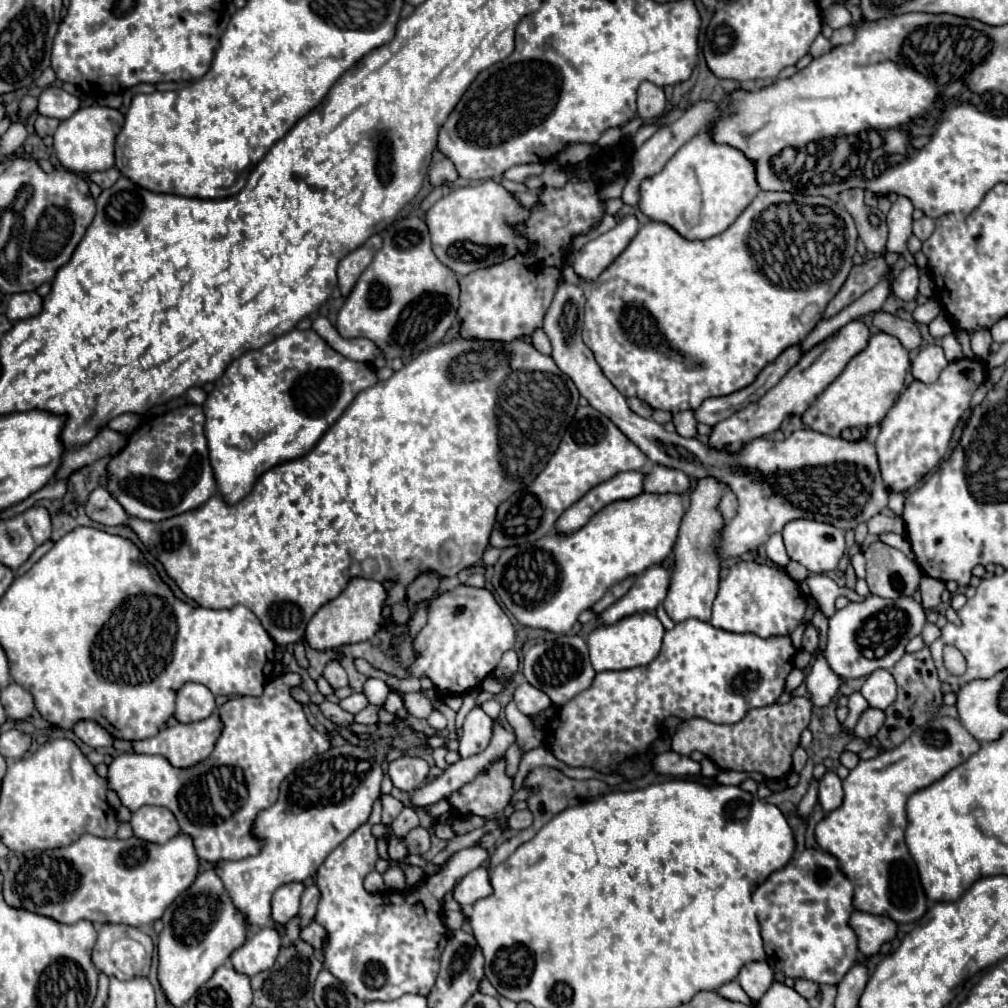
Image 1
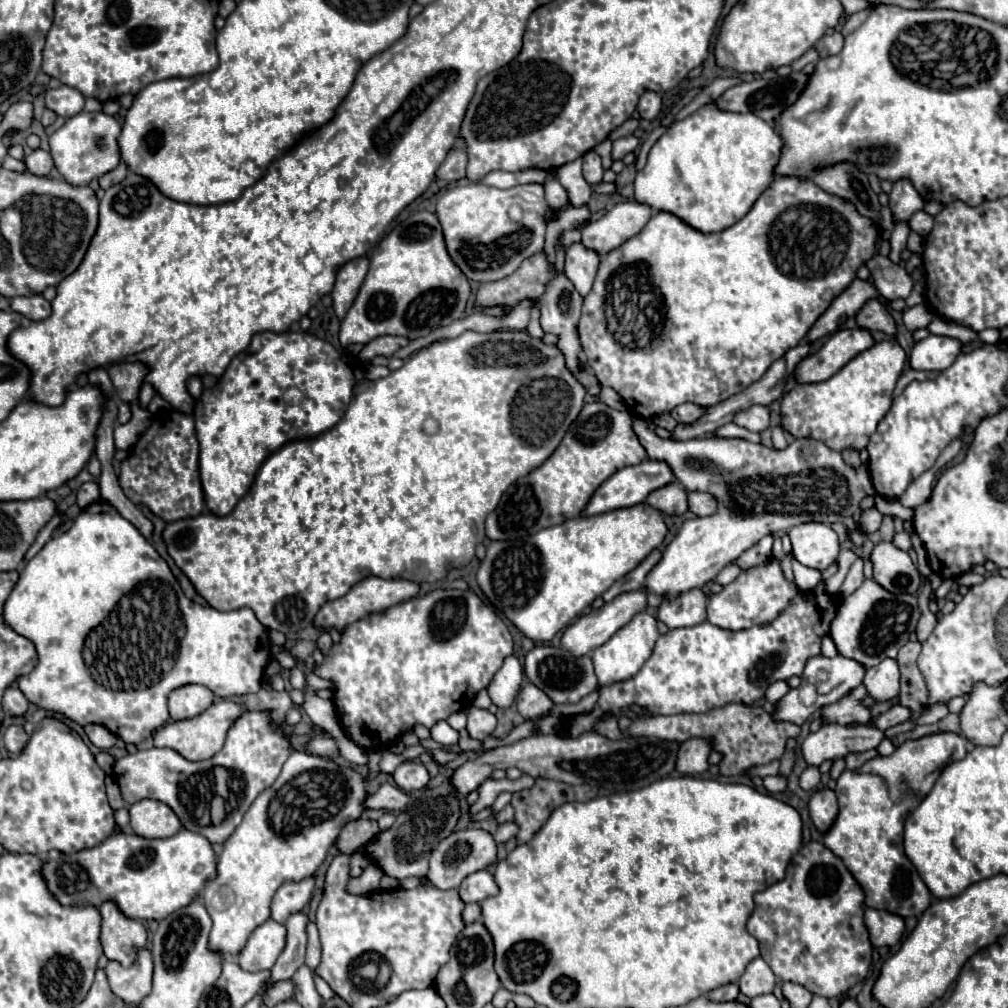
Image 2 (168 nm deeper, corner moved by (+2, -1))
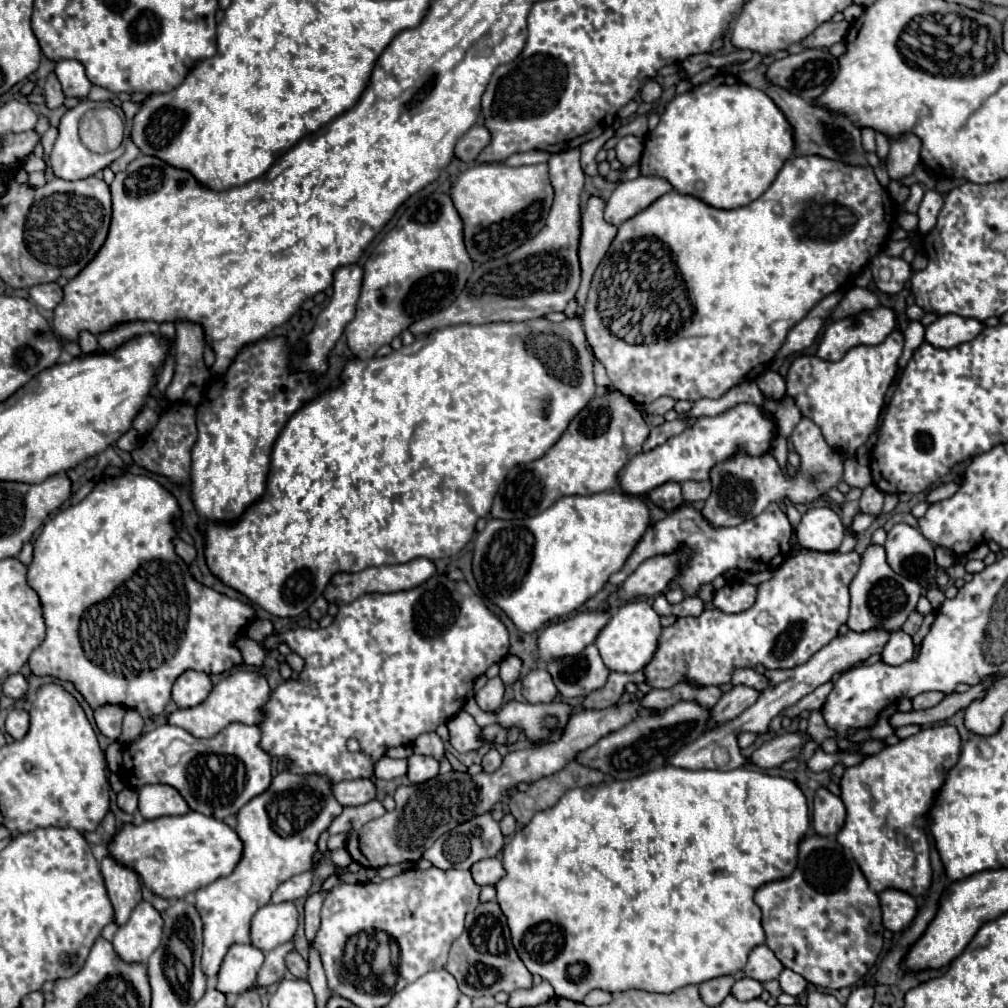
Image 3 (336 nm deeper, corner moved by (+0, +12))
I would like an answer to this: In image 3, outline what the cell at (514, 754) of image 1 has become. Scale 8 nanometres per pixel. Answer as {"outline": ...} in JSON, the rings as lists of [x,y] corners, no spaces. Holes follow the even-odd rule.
{"outline":[[[491,747],[489,753],[487,753],[487,755],[483,757],[483,761],[481,761],[483,771],[485,771],[485,773],[493,773],[493,771],[501,765],[501,761],[503,761],[503,757],[499,755],[499,751],[497,751],[495,747]]]}

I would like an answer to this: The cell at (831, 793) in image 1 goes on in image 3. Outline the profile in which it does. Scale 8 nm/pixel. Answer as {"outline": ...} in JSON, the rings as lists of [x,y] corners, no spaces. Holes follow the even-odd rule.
{"outline":[[[817,789],[813,799],[813,829],[817,835],[837,835],[845,823],[843,801],[827,789]]]}

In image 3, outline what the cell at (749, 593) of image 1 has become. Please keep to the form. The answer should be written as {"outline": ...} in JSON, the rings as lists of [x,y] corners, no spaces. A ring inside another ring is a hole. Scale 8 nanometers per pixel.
{"outline":[[[735,583],[715,591],[713,605],[725,613],[741,613],[755,603],[755,585]]]}

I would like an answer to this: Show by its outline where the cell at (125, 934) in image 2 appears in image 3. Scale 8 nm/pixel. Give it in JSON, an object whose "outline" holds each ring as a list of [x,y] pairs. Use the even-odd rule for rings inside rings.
{"outline":[[[105,855],[101,859],[101,873],[115,909],[115,921],[117,925],[123,925],[127,923],[131,909],[135,909],[135,905],[141,901],[139,875],[133,869],[115,861],[111,855]]]}

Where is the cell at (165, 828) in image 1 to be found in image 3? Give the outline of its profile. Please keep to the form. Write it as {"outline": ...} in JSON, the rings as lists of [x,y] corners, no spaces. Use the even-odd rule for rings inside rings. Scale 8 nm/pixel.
{"outline":[[[143,785],[139,789],[139,813],[143,819],[157,819],[165,815],[185,815],[189,805],[181,793],[171,785]]]}

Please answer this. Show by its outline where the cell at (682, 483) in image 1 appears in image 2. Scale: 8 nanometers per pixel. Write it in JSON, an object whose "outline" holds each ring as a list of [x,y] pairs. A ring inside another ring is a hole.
{"outline":[[[669,482],[647,496],[647,504],[657,506],[663,514],[685,514],[687,512],[687,492],[677,484]]]}

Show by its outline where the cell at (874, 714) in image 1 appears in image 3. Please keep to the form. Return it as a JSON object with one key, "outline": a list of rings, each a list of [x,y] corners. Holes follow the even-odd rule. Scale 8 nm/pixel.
{"outline":[[[931,691],[931,693],[921,693],[913,699],[913,709],[929,709],[929,707],[935,707],[941,699],[945,697],[945,693],[941,691]]]}

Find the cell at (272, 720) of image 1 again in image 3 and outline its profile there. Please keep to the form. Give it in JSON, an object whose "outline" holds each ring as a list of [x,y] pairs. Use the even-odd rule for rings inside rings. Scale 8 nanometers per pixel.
{"outline":[[[165,723],[123,749],[121,781],[133,789],[147,783],[167,783],[179,789],[193,811],[225,819],[261,795],[271,783],[271,757],[259,749],[259,735],[257,727],[231,723],[211,739],[197,739],[181,727]],[[205,765],[213,777],[205,777]]]}

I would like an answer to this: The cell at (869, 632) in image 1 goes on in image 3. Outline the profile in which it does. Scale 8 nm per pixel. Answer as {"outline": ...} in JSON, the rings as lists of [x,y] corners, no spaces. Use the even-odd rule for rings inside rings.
{"outline":[[[869,545],[865,549],[865,553],[861,555],[861,567],[855,575],[855,579],[851,581],[851,611],[849,611],[849,629],[891,629],[891,631],[899,631],[901,625],[905,623],[905,619],[909,617],[911,611],[915,611],[917,599],[921,595],[921,587],[895,573],[887,559],[885,559],[885,547],[883,545]]]}

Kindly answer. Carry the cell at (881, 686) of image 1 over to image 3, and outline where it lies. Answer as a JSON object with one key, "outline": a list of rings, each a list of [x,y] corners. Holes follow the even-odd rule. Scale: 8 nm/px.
{"outline":[[[895,631],[889,639],[889,643],[883,649],[883,661],[887,661],[889,665],[901,665],[905,661],[909,661],[915,655],[915,643],[913,637],[907,635],[905,631]]]}

